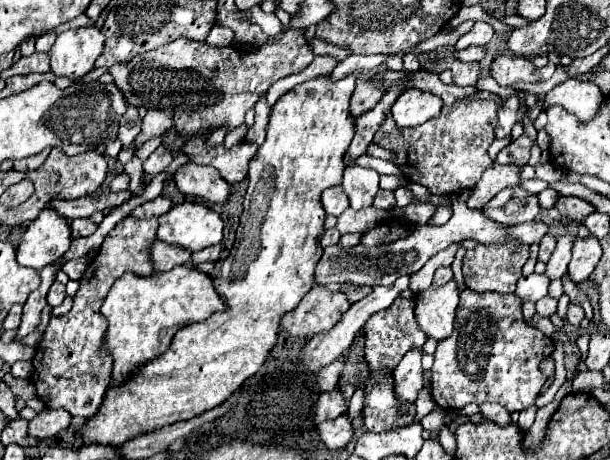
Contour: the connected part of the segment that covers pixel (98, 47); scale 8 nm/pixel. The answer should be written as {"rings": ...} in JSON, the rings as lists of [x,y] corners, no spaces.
{"rings":[[[77,28],[61,32],[49,50],[51,72],[71,80],[85,76],[103,52],[105,36],[95,28]]]}

